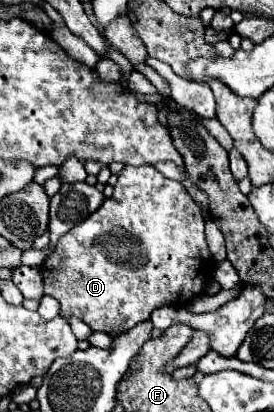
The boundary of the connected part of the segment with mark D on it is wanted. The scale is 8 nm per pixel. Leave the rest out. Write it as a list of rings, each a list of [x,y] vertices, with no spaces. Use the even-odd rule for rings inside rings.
[[[124,166],[124,170],[118,174],[118,182],[114,186],[112,196],[106,198],[102,202],[102,208],[98,208],[94,214],[90,214],[88,220],[74,226],[66,236],[62,236],[58,240],[56,250],[44,260],[40,270],[42,270],[42,276],[44,276],[44,294],[48,294],[48,296],[52,296],[60,302],[60,314],[62,316],[76,316],[82,322],[86,322],[92,330],[112,334],[112,332],[126,332],[132,326],[148,320],[154,308],[160,308],[160,306],[180,308],[180,306],[190,304],[192,298],[198,296],[204,290],[204,284],[208,284],[208,280],[210,280],[210,260],[212,260],[212,254],[210,254],[210,250],[206,246],[206,240],[204,240],[202,210],[194,204],[194,200],[188,196],[184,186],[178,184],[176,180],[168,180],[154,166]]]

